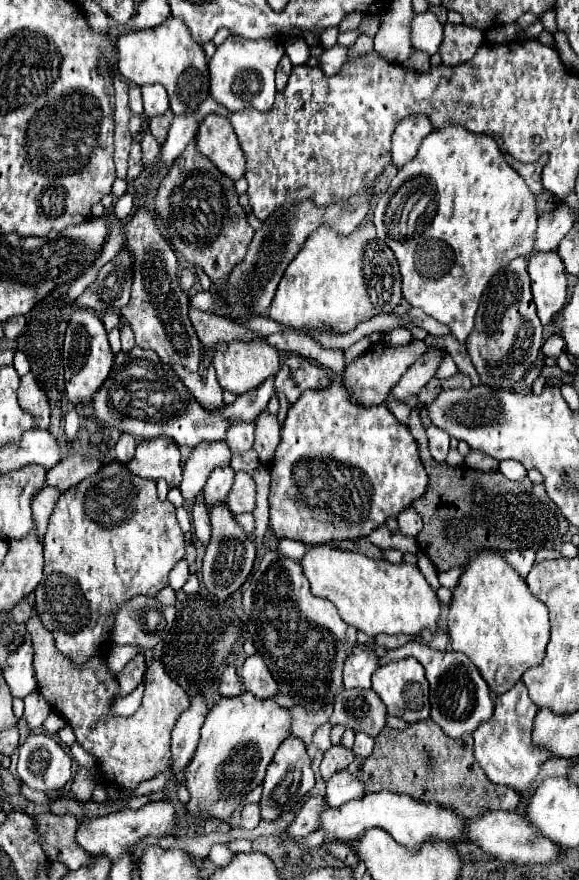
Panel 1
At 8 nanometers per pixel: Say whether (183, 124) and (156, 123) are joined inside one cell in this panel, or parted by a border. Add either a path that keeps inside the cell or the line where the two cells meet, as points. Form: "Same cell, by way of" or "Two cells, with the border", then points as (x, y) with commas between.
Two cells, with the border (160, 144), (161, 142), (165, 141), (165, 138), (167, 137), (169, 131), (169, 126), (171, 126), (175, 116)

